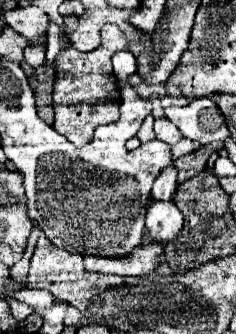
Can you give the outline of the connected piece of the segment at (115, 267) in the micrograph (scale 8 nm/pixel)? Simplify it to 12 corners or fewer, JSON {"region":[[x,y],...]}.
{"region":[[142,244],[126,258],[84,256],[100,274],[142,276],[160,264],[162,246]]}

